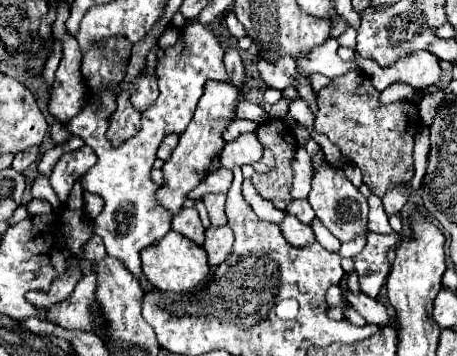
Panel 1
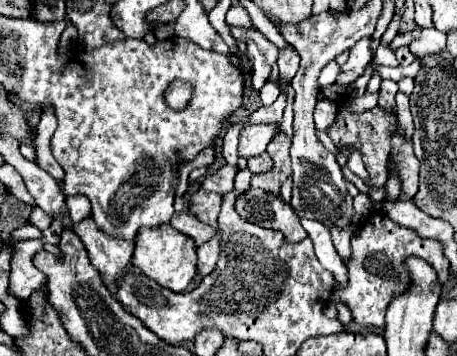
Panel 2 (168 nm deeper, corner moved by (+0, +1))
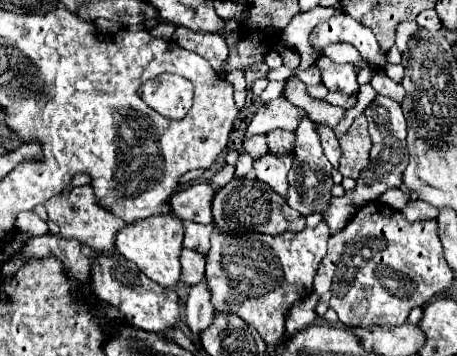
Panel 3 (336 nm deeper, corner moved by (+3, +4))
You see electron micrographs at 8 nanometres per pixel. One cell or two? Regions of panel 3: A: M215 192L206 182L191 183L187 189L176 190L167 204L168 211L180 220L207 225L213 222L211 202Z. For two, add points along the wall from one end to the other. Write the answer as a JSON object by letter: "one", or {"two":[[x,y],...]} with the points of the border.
{"A":"one"}

